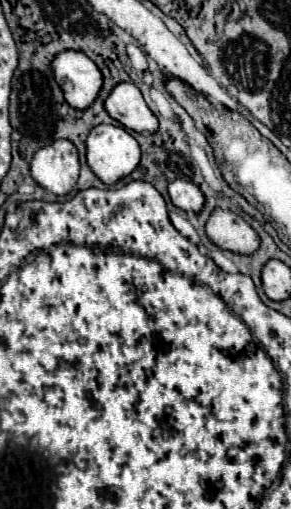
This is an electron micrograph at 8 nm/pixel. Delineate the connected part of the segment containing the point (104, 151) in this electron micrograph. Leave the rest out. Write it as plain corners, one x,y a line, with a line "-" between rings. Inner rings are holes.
113,124
95,126
89,132
85,146
89,168
105,184
115,184
131,174
141,158
137,140
125,128

